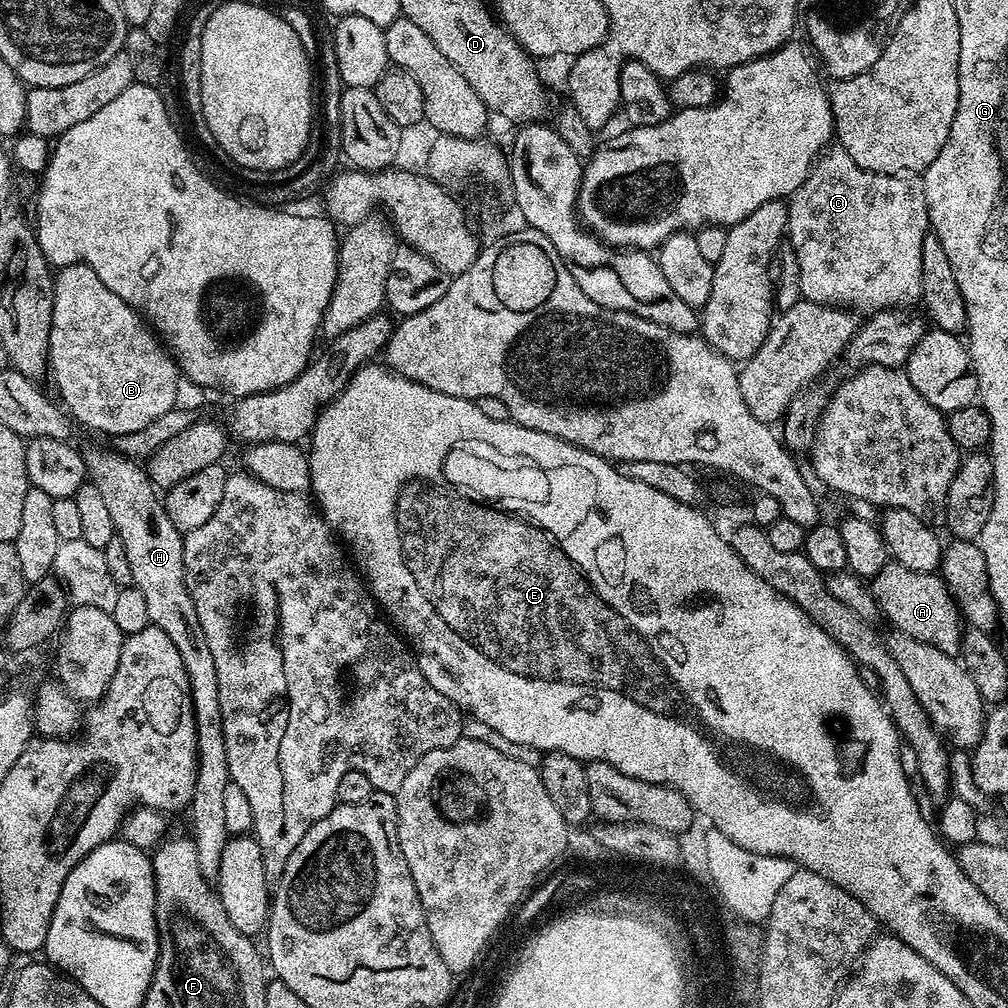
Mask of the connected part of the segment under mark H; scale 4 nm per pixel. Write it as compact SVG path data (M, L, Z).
M105 446L87 449L84 464L88 468L91 487L102 494L110 510L116 536L122 538L122 546L126 546L132 584L142 590L142 598L146 598L146 614L151 627L162 630L162 634L174 642L182 658L182 666L186 666L196 723L196 781L190 805L190 835L198 854L198 866L205 878L212 882L222 862L222 850L226 850L230 839L226 830L225 809L226 786L230 777L226 762L226 738L222 730L222 706L218 702L218 670L214 670L210 645L206 643L206 634L202 634L202 622L198 622L198 610L194 610L194 602L186 586L184 538L174 522L170 522L156 485L137 461Z

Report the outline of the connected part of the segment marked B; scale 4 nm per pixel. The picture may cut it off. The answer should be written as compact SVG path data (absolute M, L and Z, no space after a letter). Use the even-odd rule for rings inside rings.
M65 263L65 268L54 276L54 314L48 343L48 372L60 391L59 399L63 407L77 425L85 424L96 432L108 432L109 437L130 434L130 430L139 430L141 426L154 422L154 418L162 418L166 410L175 408L174 394L178 391L182 373L159 335L135 308L122 302L114 290L106 287L89 264L72 263L76 264Z

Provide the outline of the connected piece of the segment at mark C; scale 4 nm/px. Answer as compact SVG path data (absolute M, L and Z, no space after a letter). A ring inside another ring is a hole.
M832 146L812 166L812 173L787 201L788 231L800 271L800 294L815 304L831 304L857 314L904 310L920 300L922 242L929 235L923 183L915 175L883 176L862 170L850 154Z

